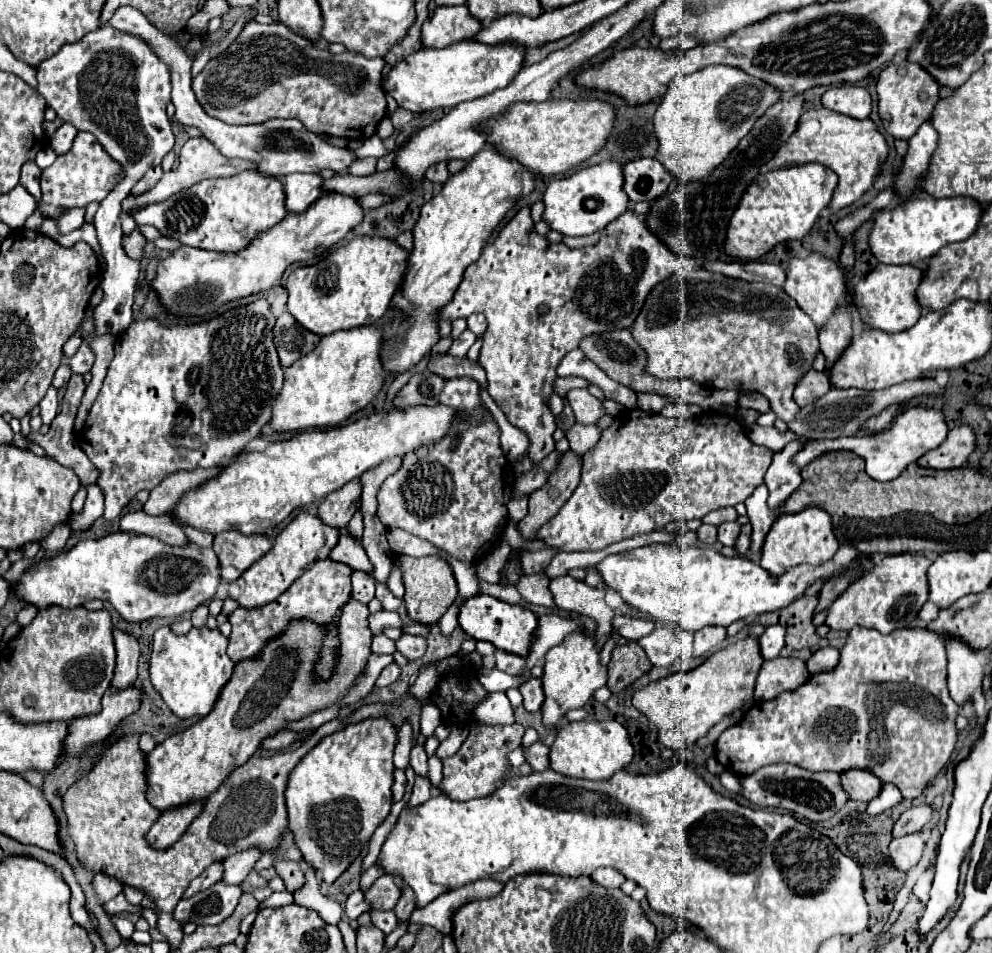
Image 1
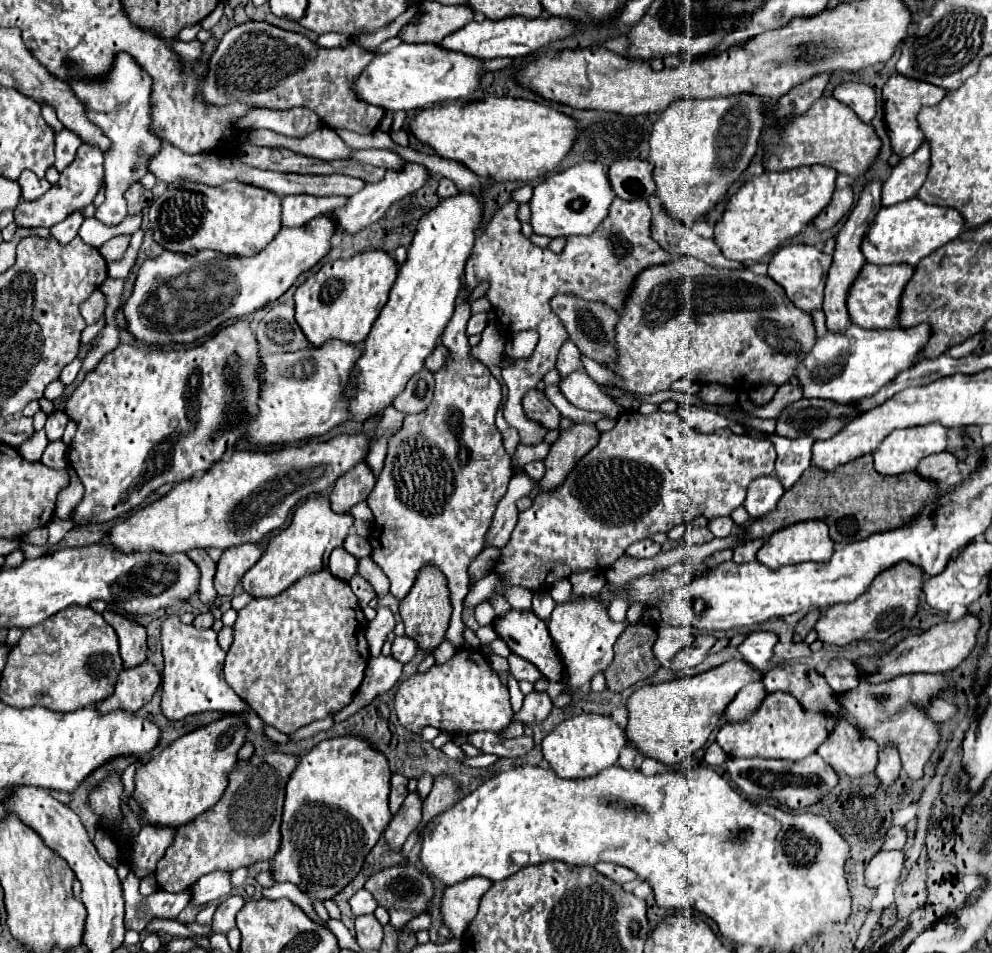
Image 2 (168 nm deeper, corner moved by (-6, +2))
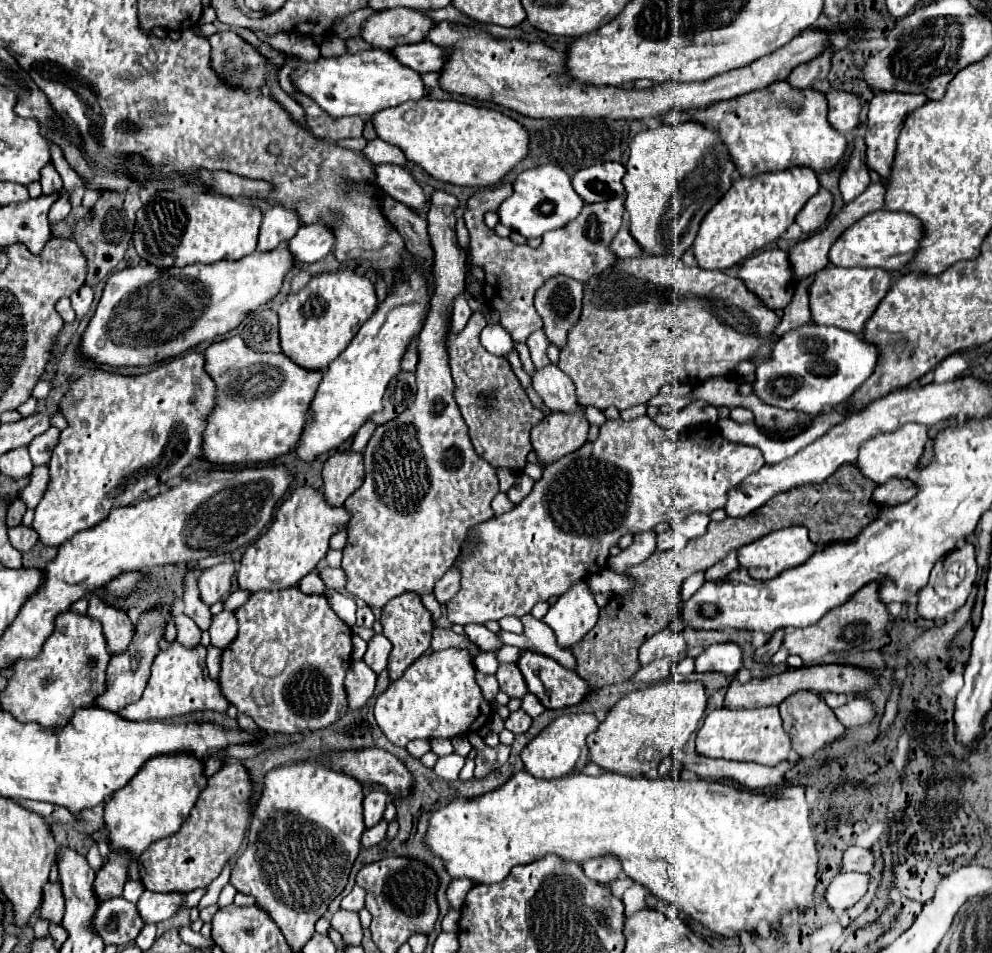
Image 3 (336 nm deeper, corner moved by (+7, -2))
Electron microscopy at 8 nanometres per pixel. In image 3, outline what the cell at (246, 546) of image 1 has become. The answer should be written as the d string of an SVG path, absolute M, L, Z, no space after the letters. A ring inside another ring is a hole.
M223 560L217 566L211 566L207 570L201 572L199 576L199 592L201 592L201 600L207 606L213 606L215 602L223 600L225 594L231 588L231 578L235 574L235 562L233 560Z

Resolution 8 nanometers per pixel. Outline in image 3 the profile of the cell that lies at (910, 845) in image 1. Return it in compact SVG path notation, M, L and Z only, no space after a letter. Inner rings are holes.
M841 872L833 878L833 882L827 888L827 904L835 910L843 910L859 902L867 888L869 888L871 876L867 872Z

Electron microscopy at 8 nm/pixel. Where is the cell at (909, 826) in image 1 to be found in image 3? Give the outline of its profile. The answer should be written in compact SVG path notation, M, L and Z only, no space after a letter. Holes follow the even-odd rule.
M851 846L845 856L843 856L843 870L871 870L873 868L873 852L869 848L859 848L859 846Z

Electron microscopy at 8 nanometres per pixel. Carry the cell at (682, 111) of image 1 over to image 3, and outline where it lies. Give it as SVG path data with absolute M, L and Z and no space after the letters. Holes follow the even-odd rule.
M697 120L681 124L661 122L657 128L639 132L631 140L625 168L625 208L633 238L647 254L675 258L693 244L705 214L723 198L737 174L719 130Z

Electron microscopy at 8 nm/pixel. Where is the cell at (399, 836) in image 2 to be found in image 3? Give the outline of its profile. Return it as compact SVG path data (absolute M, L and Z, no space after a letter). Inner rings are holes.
M381 820L381 822L375 824L373 828L365 830L365 834L363 834L363 838L361 838L361 844L363 844L363 846L375 846L375 844L379 844L381 840L385 840L385 836L387 836L387 820Z

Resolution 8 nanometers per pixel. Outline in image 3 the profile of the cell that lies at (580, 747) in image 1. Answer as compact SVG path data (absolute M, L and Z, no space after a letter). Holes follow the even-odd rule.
M563 714L561 718L553 720L539 736L535 736L523 748L521 760L525 764L525 770L535 778L543 778L543 780L557 780L569 774L583 772L583 768L591 762L587 736L595 732L597 726L599 720L595 718L595 714Z

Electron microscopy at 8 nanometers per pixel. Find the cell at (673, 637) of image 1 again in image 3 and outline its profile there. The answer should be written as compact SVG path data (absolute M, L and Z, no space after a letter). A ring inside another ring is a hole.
M665 628L665 630L657 632L655 636L651 636L651 638L639 648L639 662L641 662L641 664L649 664L649 662L653 662L653 660L657 660L657 658L679 656L679 654L685 652L685 648L687 648L685 640L683 640L677 632Z

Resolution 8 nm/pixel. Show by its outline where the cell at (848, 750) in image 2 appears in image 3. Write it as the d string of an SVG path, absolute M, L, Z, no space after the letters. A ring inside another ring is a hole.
M799 690L799 694L791 694L791 698L785 698L779 704L779 710L781 710L785 730L791 734L793 750L801 758L809 758L809 756L817 754L825 746L829 746L831 742L843 738L845 732L847 732L847 728L837 720L837 716L823 702L823 698L819 694L815 694L815 692L809 692L809 690Z

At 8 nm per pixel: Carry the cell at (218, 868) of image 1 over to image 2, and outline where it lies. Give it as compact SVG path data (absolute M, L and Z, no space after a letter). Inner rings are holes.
M130 872L128 878L122 882L124 900L126 900L126 916L124 924L126 930L142 932L146 930L148 922L160 918L160 920L176 920L182 908L188 906L188 890L186 892L166 892L158 890L150 896L140 896L138 892L138 878Z

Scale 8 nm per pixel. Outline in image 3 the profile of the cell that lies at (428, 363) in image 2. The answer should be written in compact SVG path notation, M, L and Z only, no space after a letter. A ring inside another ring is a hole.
M413 340L413 342L411 342L411 346L407 348L405 356L403 356L401 368L403 368L403 370L407 370L407 372L415 372L415 368L417 368L417 360L419 360L417 356L419 356L419 352L417 352L417 340Z

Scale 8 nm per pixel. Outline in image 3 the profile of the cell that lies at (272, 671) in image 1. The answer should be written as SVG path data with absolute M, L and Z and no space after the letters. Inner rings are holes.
M179 754L179 758L151 758L151 762L147 762L123 790L115 792L105 806L105 824L113 848L139 856L155 840L175 834L205 786L205 764L199 762L199 758L187 758L187 754Z

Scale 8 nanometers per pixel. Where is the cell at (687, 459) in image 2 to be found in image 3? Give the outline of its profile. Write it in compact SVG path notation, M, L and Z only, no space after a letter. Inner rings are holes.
M647 414L641 416L641 418L635 418L631 422L625 422L625 420L607 420L603 426L601 426L601 434L595 442L587 442L583 448L563 456L561 460L553 462L551 466L547 466L543 470L543 476L541 480L535 482L531 494L519 502L511 512L507 514L501 514L501 516L495 516L479 526L473 526L469 530L467 536L479 540L479 544L475 546L475 552L467 558L461 558L459 560L459 568L463 572L463 578L461 578L461 590L455 598L449 600L447 604L447 618L453 622L453 624L485 624L487 620L501 620L503 616L523 616L527 614L537 602L543 602L543 600L549 600L551 596L561 596L565 594L575 582L591 576L591 574L597 574L601 570L607 568L607 560L609 560L609 550L613 546L617 546L619 538L625 536L625 534L641 534L641 532L649 532L653 530L659 522L673 522L673 520L683 520L691 514L711 514L715 508L723 508L725 502L727 502L727 492L731 488L735 488L741 480L745 480L749 474L755 474L759 468L763 468L765 462L763 462L763 454L759 452L759 448L753 448L753 446L745 446L745 444L735 444L735 442L727 442L717 428L695 428L695 430L689 430L689 432L675 432L675 430L669 430L669 428L663 428L659 424L655 424Z

